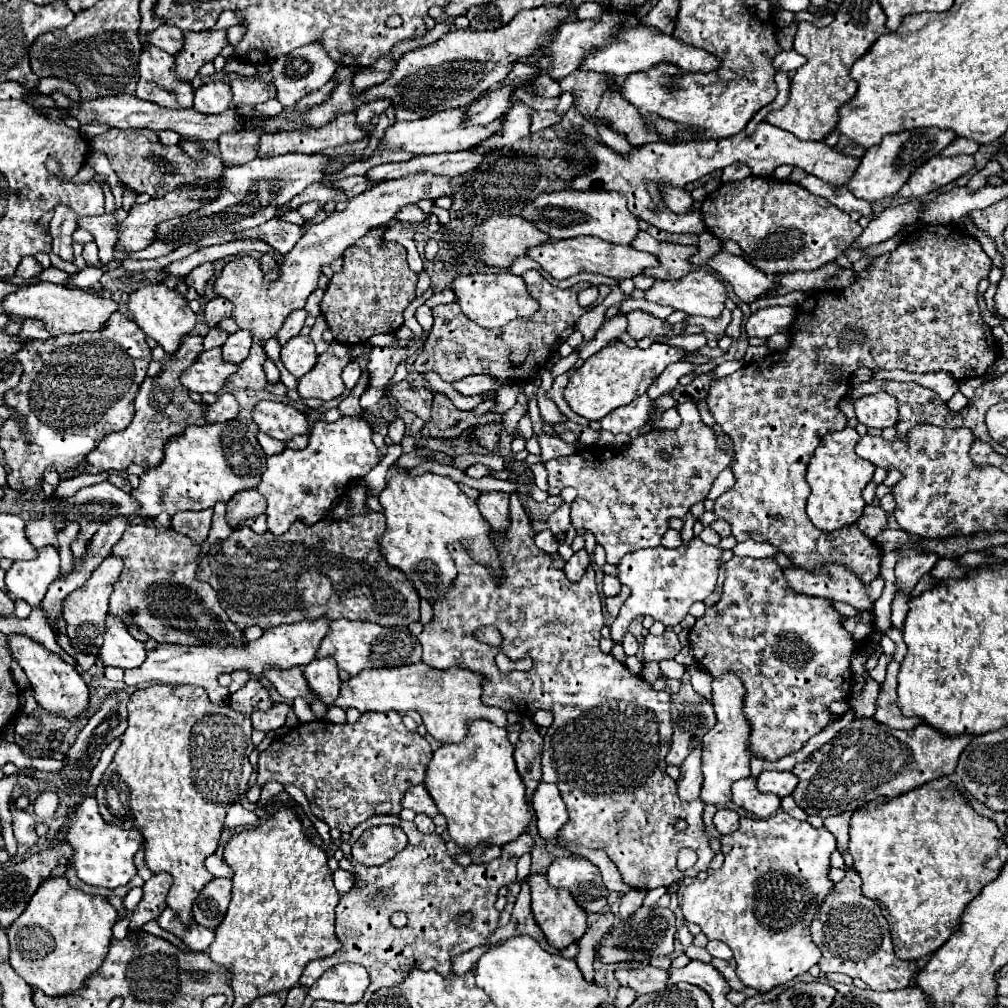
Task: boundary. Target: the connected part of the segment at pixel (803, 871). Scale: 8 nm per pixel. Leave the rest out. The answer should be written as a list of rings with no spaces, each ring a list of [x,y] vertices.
[[[777,812],[769,818],[741,816],[739,830],[721,836],[719,840],[725,856],[723,866],[711,872],[705,880],[693,880],[685,886],[681,912],[687,922],[699,924],[709,940],[721,940],[733,950],[737,976],[745,986],[769,992],[771,988],[807,972],[821,958],[821,950],[811,940],[809,924],[823,898],[833,888],[827,872],[829,856],[835,850],[835,838],[825,828],[815,830],[809,822],[795,820],[785,812]]]

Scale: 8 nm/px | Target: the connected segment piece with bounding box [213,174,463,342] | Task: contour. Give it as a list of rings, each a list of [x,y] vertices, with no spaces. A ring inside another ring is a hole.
[[[415,174],[405,176],[397,180],[385,180],[371,190],[365,190],[363,194],[349,200],[347,208],[341,212],[329,214],[325,220],[311,224],[307,232],[301,236],[301,240],[293,246],[291,252],[283,256],[283,262],[279,262],[279,278],[273,282],[265,280],[265,272],[261,268],[261,260],[253,256],[237,256],[231,262],[227,262],[221,270],[221,274],[213,282],[215,294],[227,298],[233,304],[231,318],[237,322],[241,330],[253,332],[255,342],[265,342],[267,338],[275,336],[281,328],[287,314],[295,308],[303,308],[309,294],[317,288],[321,268],[331,266],[337,258],[343,256],[343,252],[353,246],[367,230],[383,226],[387,220],[395,218],[395,212],[405,206],[419,202],[421,198],[435,200],[439,196],[453,196],[453,192],[463,184],[461,176],[447,178],[447,176],[433,176],[433,174]]]

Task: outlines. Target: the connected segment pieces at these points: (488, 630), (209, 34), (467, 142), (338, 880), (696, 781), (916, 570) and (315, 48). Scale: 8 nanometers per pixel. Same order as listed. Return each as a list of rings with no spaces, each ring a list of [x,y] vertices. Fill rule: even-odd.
[[[483,626],[475,632],[475,638],[479,642],[485,642],[485,644],[499,644],[501,642],[501,634],[499,630],[495,630],[493,626]]]
[[[207,30],[183,36],[185,36],[183,50],[179,50],[179,54],[175,56],[175,74],[191,82],[197,76],[199,68],[221,52],[221,48],[227,44],[227,38],[225,30]]]
[[[461,106],[461,108],[455,108],[455,110],[443,110],[439,114],[433,114],[433,116],[421,118],[421,120],[413,120],[413,122],[395,122],[393,126],[389,126],[385,130],[385,134],[379,140],[375,152],[381,152],[381,150],[399,152],[399,150],[403,150],[403,152],[409,152],[413,156],[417,156],[417,154],[435,154],[435,152],[457,152],[457,150],[469,150],[471,146],[479,144],[487,136],[499,132],[501,120],[495,120],[487,126],[463,128],[461,120],[463,120],[465,110],[467,110],[467,106]]]
[[[341,868],[333,872],[333,880],[335,880],[337,890],[341,890],[341,892],[351,890],[351,886],[353,886],[353,874],[347,870],[341,870]]]
[[[697,746],[681,764],[681,776],[677,780],[677,794],[681,800],[697,800],[701,786],[703,786],[703,774],[701,774],[701,746]]]
[[[909,536],[909,540],[901,548],[897,548],[901,552],[901,560],[895,566],[895,576],[897,576],[895,594],[899,594],[899,590],[907,590],[907,594],[911,594],[919,578],[927,574],[933,568],[933,564],[939,560],[937,554],[925,554],[915,550],[913,544],[917,542],[919,536]]]
[[[319,42],[309,44],[309,46],[301,46],[297,50],[293,50],[291,54],[285,54],[283,58],[277,58],[271,64],[271,72],[273,72],[273,84],[277,88],[277,98],[279,102],[287,108],[287,106],[295,106],[295,102],[299,102],[299,98],[307,96],[307,92],[315,92],[319,88],[323,88],[335,74],[335,70],[339,68],[339,64],[335,64],[323,50],[323,46]]]

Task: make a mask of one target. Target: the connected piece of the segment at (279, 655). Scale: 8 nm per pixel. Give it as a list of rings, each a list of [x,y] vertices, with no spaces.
[[[317,618],[315,622],[295,622],[287,626],[275,626],[267,630],[259,640],[249,642],[247,648],[209,648],[209,646],[179,646],[179,644],[159,644],[155,650],[147,652],[147,658],[141,666],[125,670],[123,682],[127,686],[137,686],[143,682],[163,682],[163,684],[193,684],[203,686],[209,692],[209,698],[217,700],[217,674],[233,670],[249,670],[251,676],[261,678],[261,672],[267,666],[291,668],[307,666],[315,658],[319,642],[329,630],[329,618]]]

